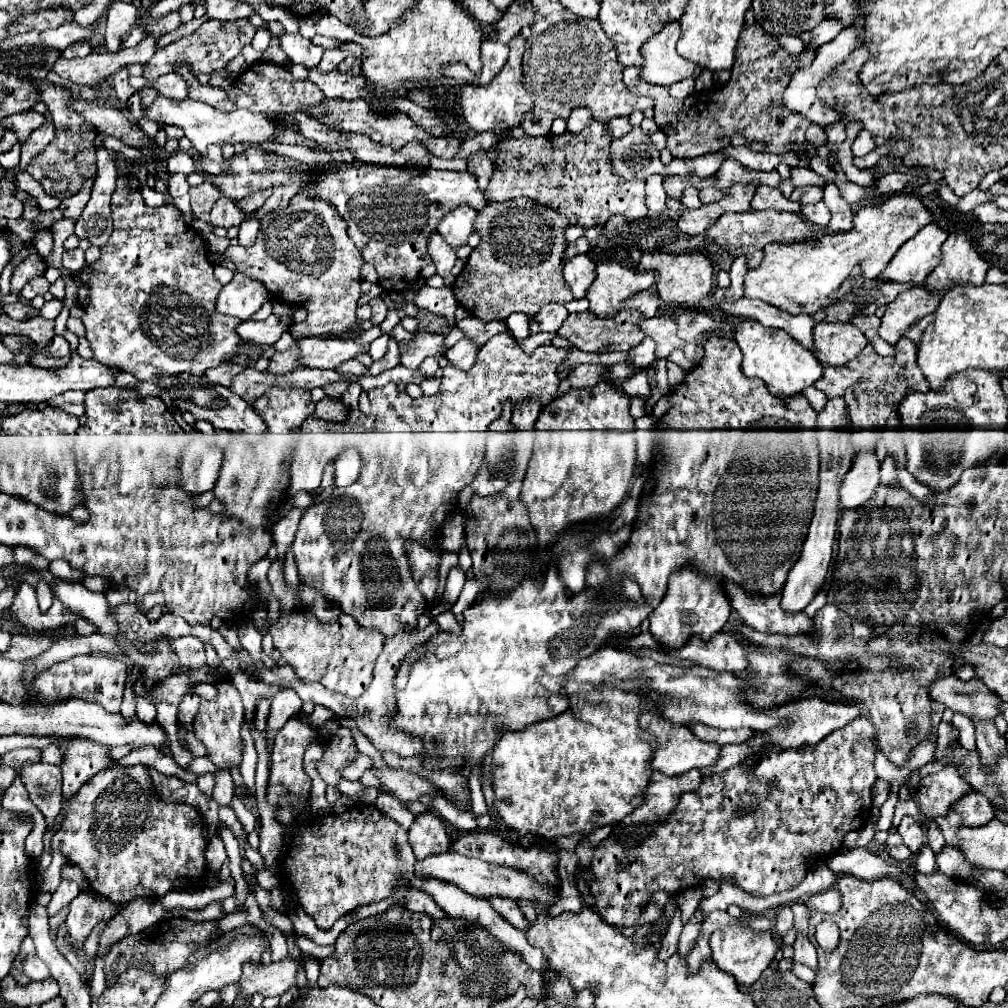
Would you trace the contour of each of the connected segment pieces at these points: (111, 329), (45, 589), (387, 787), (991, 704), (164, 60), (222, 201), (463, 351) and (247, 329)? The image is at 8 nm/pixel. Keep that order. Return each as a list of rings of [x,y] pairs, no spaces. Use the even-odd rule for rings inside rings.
[[[127,178],[117,180],[111,214],[113,232],[101,248],[99,260],[85,264],[73,276],[79,306],[85,310],[83,324],[87,328],[87,340],[95,352],[95,360],[131,372],[143,382],[151,380],[155,384],[159,384],[161,376],[179,376],[183,372],[203,374],[207,368],[231,364],[229,356],[239,354],[241,346],[235,332],[235,326],[241,320],[219,314],[215,308],[215,300],[223,284],[213,276],[215,266],[209,262],[203,236],[183,224],[177,206],[163,204],[149,208],[143,202],[141,192],[131,192],[131,188],[127,188]]]
[[[39,582],[39,584],[37,584],[37,588],[35,588],[35,592],[37,592],[39,610],[41,610],[41,612],[47,612],[47,610],[51,608],[51,604],[53,604],[53,596],[51,596],[49,584],[45,584],[45,582]]]
[[[373,766],[373,770],[381,782],[381,790],[393,794],[401,802],[417,800],[423,794],[437,796],[437,788],[431,782],[427,782],[425,778],[419,778],[417,774],[411,774],[405,770],[391,770],[391,768],[377,770],[375,766]]]
[[[955,674],[937,676],[935,684],[929,684],[927,692],[931,700],[943,702],[953,712],[961,712],[965,716],[993,720],[997,714],[1001,714],[1001,700],[975,678],[963,682]]]
[[[207,20],[205,24],[201,24],[201,28],[189,36],[179,38],[177,42],[171,42],[169,46],[165,46],[163,50],[159,50],[147,64],[145,70],[145,78],[155,80],[155,76],[163,76],[167,72],[175,70],[175,60],[179,56],[187,56],[191,70],[195,74],[211,74],[217,70],[223,70],[231,58],[237,56],[237,52],[241,52],[241,48],[245,44],[249,44],[255,36],[257,28],[249,22],[249,20],[235,20],[235,22],[221,22],[221,20]]]
[[[221,196],[211,210],[211,224],[213,226],[223,226],[223,228],[241,226],[243,220],[245,220],[245,214],[237,208],[237,204],[233,200],[227,200],[225,196]]]
[[[467,338],[459,340],[453,348],[449,348],[445,352],[445,358],[459,370],[469,370],[475,364],[475,356],[477,356],[477,348]]]
[[[271,314],[263,322],[253,322],[253,320],[241,322],[237,326],[237,332],[239,332],[243,342],[251,342],[251,344],[259,344],[259,346],[271,346],[279,340],[283,330],[287,330],[287,328],[289,328],[289,316]]]

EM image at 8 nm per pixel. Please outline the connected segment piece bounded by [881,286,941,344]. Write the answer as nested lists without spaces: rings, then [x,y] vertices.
[[[913,286],[911,290],[899,294],[891,304],[887,304],[887,312],[881,318],[881,334],[889,344],[897,344],[897,340],[925,314],[935,312],[941,302],[939,292],[927,292],[923,286]]]

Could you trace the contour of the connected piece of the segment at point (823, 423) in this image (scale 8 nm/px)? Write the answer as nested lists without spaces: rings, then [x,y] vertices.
[[[843,398],[827,400],[825,408],[817,416],[817,428],[851,428],[847,402]]]

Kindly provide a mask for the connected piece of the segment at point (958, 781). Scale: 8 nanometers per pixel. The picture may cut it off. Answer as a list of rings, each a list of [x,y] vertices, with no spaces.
[[[945,766],[943,770],[919,780],[915,802],[925,818],[937,818],[943,816],[943,812],[963,796],[963,792],[971,792],[971,786],[953,766]]]

